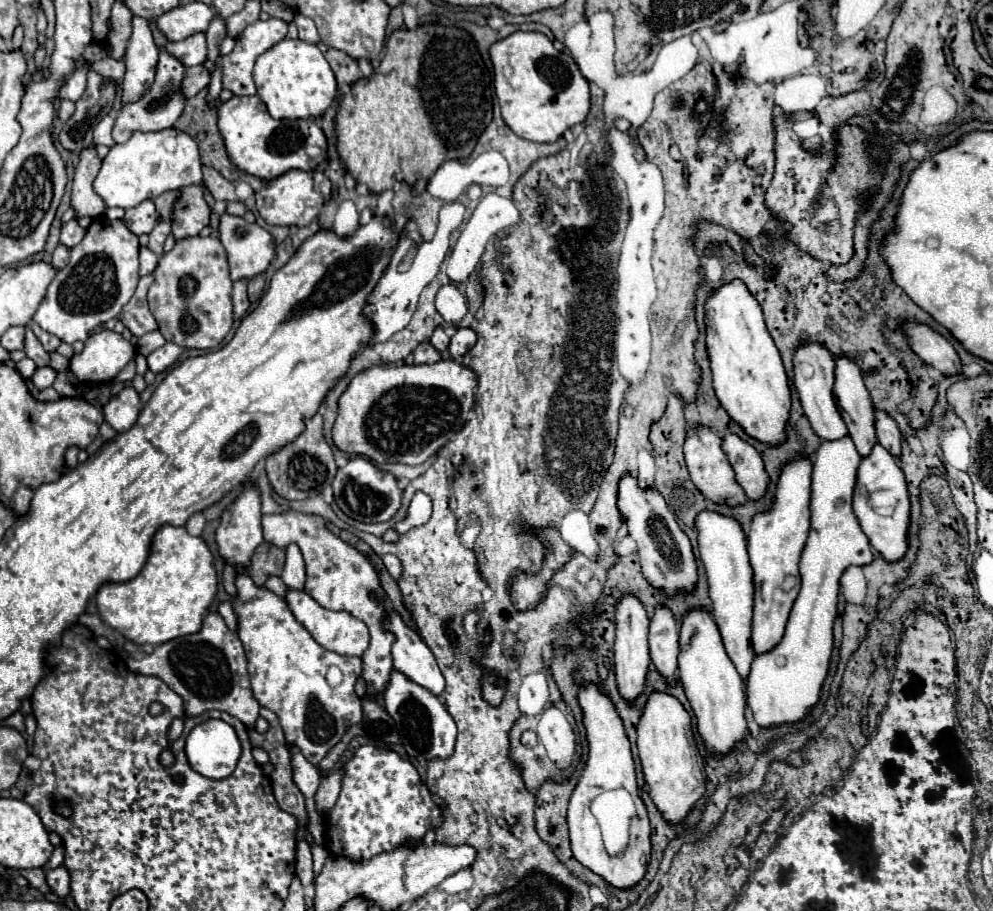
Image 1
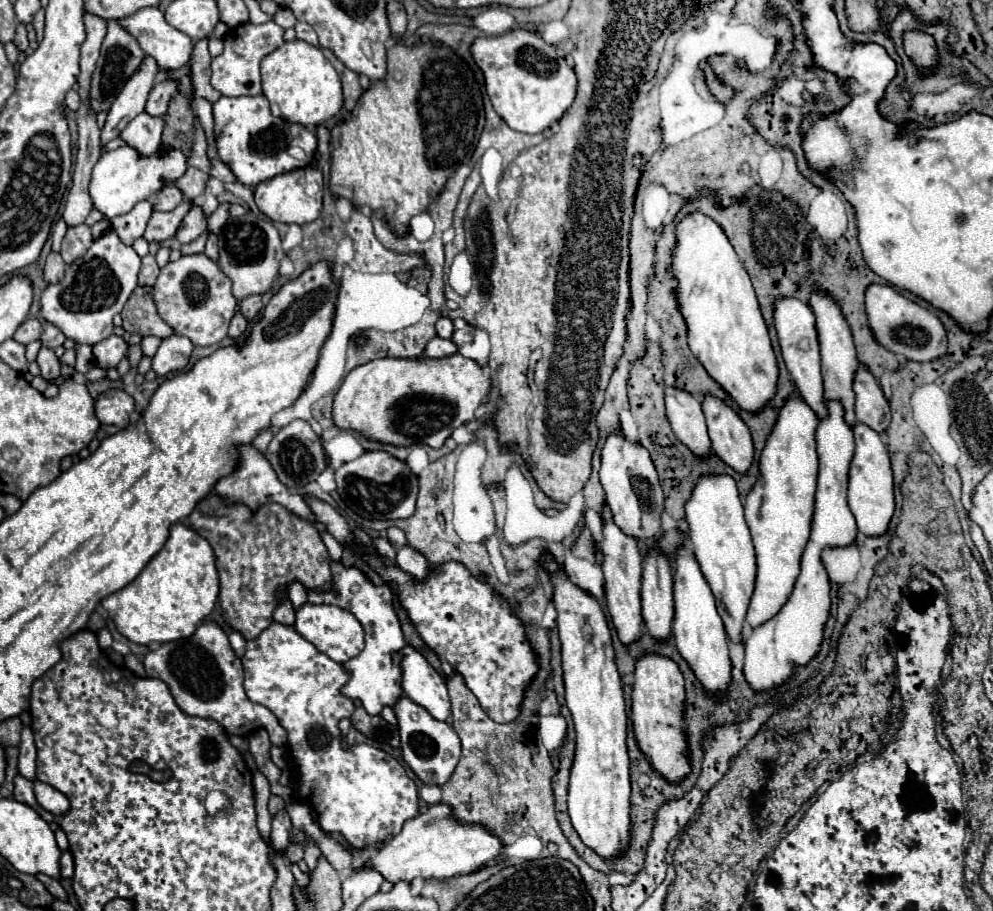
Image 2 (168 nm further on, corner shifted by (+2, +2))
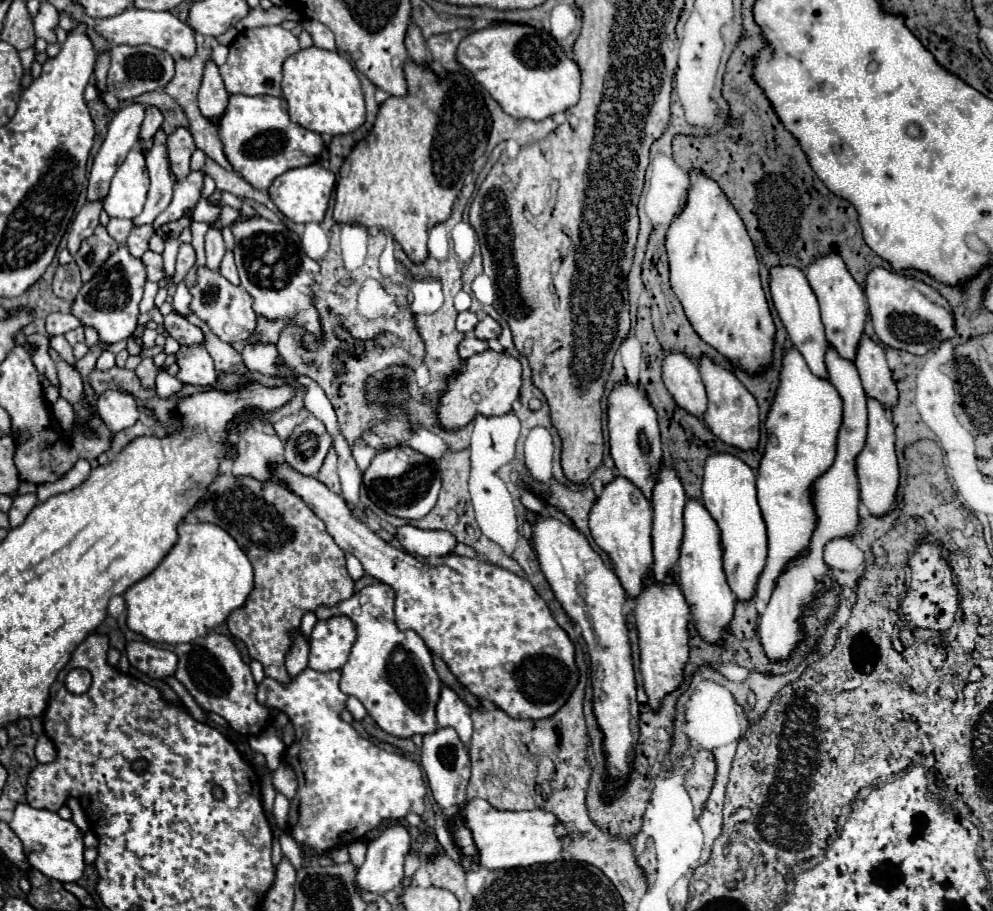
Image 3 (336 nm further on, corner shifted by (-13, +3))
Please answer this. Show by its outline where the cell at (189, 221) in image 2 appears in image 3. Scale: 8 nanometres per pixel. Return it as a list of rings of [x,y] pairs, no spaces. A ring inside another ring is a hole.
[[[210,226],[206,232],[206,266],[218,268],[224,252],[226,252],[226,248],[224,248],[224,240],[222,240],[220,230],[216,226]]]

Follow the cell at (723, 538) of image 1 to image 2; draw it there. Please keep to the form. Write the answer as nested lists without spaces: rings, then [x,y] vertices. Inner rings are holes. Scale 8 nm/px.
[[[701,475],[685,505],[685,511],[693,553],[715,595],[725,631],[729,639],[737,643],[741,641],[745,613],[755,587],[755,551],[743,517],[743,505],[735,479],[731,475]]]

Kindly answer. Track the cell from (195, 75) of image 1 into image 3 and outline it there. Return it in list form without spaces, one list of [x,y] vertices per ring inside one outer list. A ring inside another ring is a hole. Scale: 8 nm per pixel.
[[[148,106],[146,110],[146,118],[142,122],[142,130],[140,130],[140,140],[150,140],[154,136],[154,132],[162,126],[164,116],[160,112],[160,108],[156,106]]]

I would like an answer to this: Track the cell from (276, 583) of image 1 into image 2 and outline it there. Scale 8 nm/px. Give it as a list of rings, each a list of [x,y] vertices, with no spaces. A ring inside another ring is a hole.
[[[281,589],[281,591],[277,591],[277,597],[281,599],[281,603],[279,603],[279,607],[277,607],[275,615],[273,615],[273,621],[275,621],[275,623],[281,623],[281,625],[293,625],[295,611],[293,611],[291,601],[287,599],[287,595],[285,595],[285,591],[283,591],[283,589]]]

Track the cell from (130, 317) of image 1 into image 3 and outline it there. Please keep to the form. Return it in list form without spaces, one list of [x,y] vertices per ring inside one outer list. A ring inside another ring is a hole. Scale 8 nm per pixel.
[[[168,314],[164,316],[164,328],[166,332],[178,340],[180,344],[198,344],[198,342],[204,342],[204,336],[202,336],[202,330],[194,324],[190,324],[184,316],[178,316],[178,314]]]

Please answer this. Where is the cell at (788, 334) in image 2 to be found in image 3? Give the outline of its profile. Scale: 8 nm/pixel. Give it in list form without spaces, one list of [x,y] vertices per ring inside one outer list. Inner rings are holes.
[[[776,268],[776,272],[770,272],[770,292],[772,292],[772,302],[780,314],[782,324],[788,330],[788,336],[794,348],[804,356],[812,374],[826,380],[828,378],[828,370],[826,370],[828,340],[824,336],[824,326],[820,320],[820,308],[818,308],[816,294],[810,288],[806,276],[798,268]]]

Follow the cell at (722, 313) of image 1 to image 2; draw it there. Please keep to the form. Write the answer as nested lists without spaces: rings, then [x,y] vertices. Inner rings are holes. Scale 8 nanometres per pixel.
[[[691,211],[677,223],[669,273],[677,279],[677,303],[687,323],[687,343],[693,355],[741,409],[763,409],[777,389],[777,359],[751,279],[711,217]]]

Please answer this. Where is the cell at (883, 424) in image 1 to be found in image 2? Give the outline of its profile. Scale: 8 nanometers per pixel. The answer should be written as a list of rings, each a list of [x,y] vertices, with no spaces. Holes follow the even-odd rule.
[[[859,365],[859,369],[855,371],[853,391],[857,421],[869,425],[877,433],[885,431],[891,423],[889,401],[885,399],[879,381],[869,373],[869,369],[865,369],[865,365]]]

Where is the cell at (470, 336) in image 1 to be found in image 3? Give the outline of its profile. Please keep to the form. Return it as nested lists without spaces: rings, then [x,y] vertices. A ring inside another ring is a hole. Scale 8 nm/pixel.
[[[486,316],[482,322],[478,322],[478,326],[474,328],[474,336],[480,340],[490,340],[490,338],[498,338],[500,336],[500,326],[496,320],[492,320],[490,316]]]

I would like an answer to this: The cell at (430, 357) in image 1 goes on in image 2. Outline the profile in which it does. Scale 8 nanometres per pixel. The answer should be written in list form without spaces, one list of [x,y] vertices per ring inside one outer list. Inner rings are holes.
[[[435,337],[429,341],[429,345],[425,347],[425,355],[427,357],[449,357],[457,353],[457,345],[451,341],[451,339],[441,339],[441,337]]]

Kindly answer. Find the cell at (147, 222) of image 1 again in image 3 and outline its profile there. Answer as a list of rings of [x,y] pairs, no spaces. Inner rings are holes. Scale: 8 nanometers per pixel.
[[[142,224],[142,226],[134,226],[130,236],[128,236],[128,248],[132,252],[132,256],[140,258],[146,250],[148,250],[148,240],[154,234],[154,226],[152,224]]]

